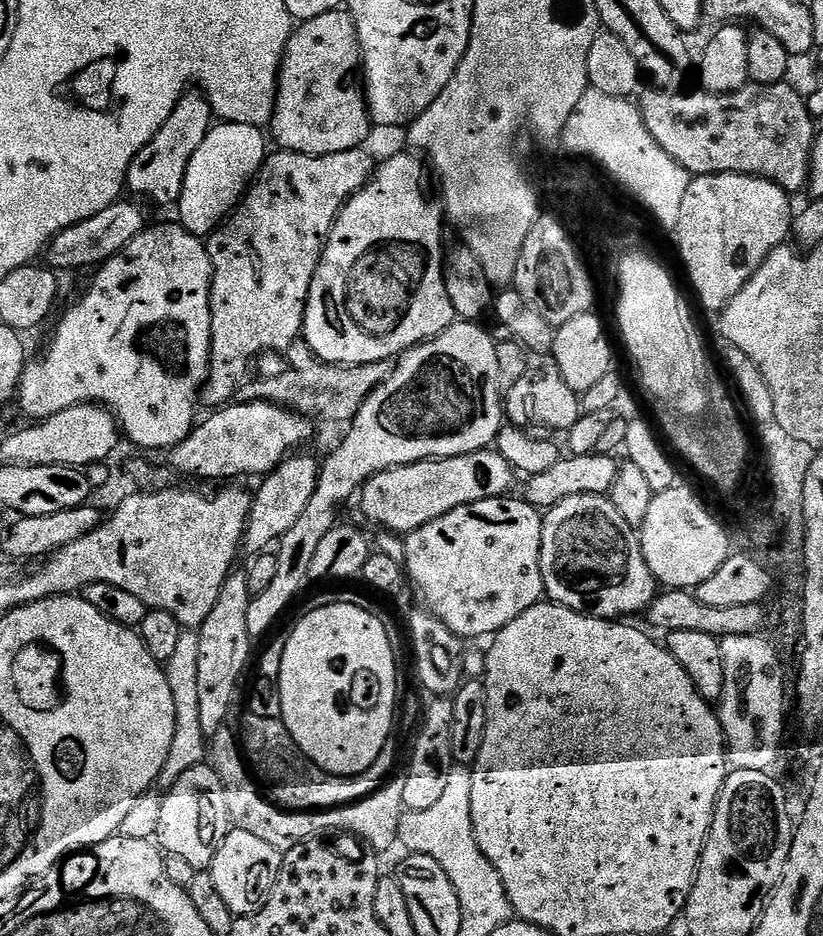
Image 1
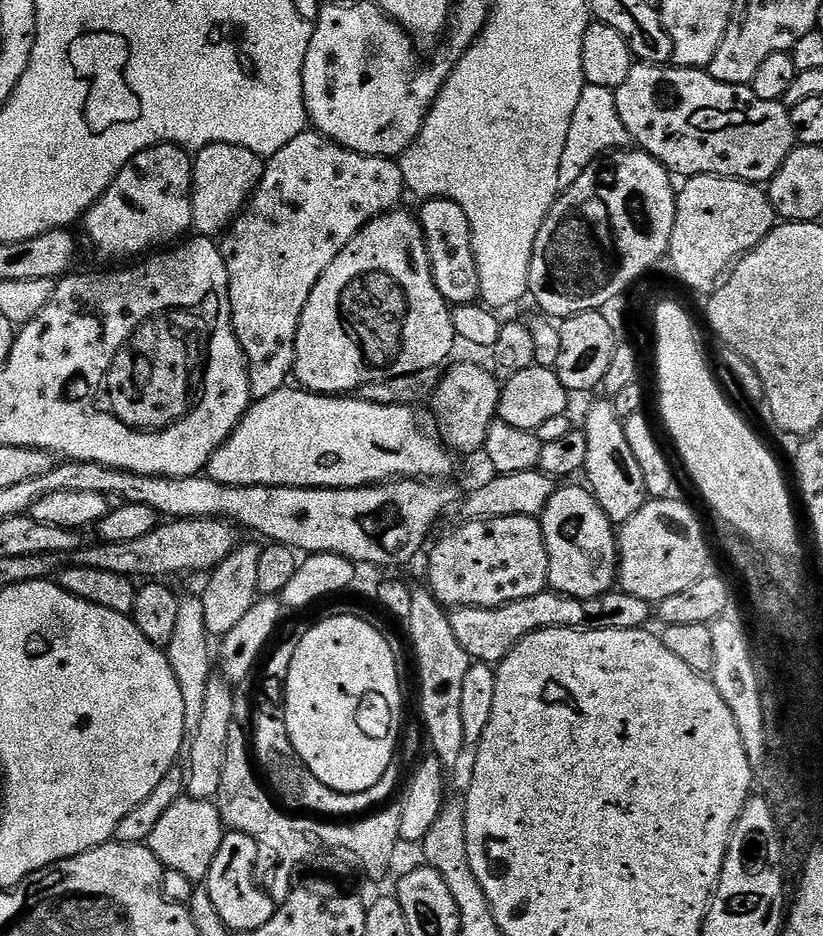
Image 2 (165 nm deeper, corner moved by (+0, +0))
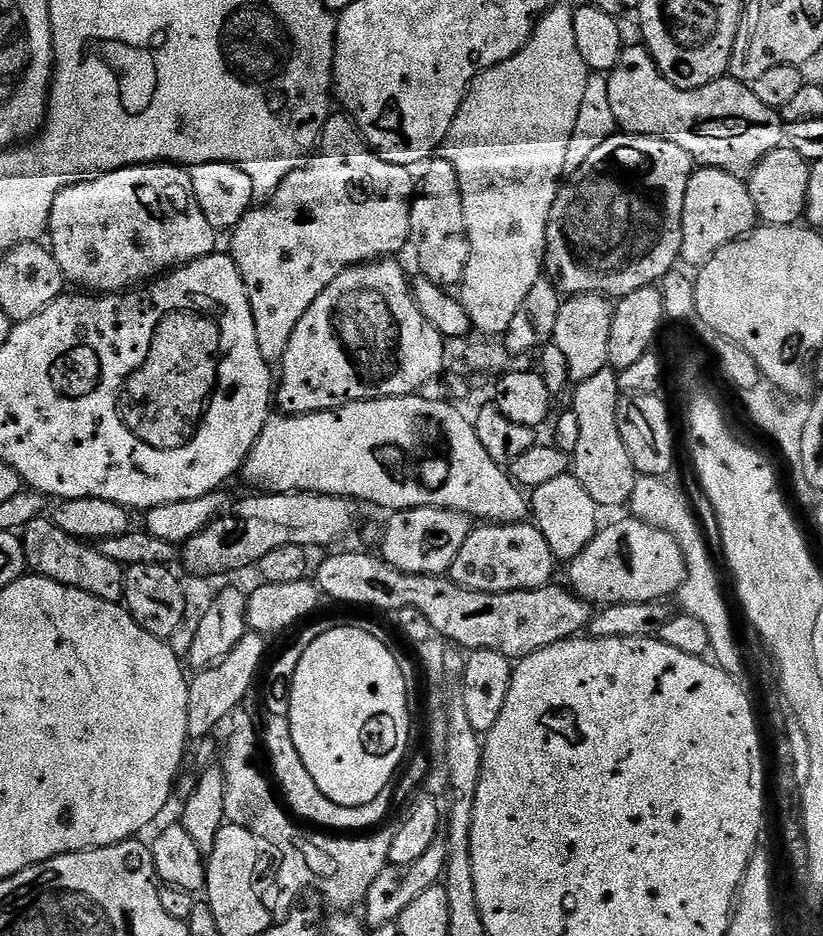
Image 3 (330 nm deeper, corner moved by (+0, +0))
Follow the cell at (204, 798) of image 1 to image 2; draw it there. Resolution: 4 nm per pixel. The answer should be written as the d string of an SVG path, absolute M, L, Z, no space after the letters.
M184 794L158 819L153 833L146 841L147 847L160 859L160 863L178 874L186 874L194 882L207 881L210 866L222 846L226 829L220 820L220 809L211 800L196 800Z

